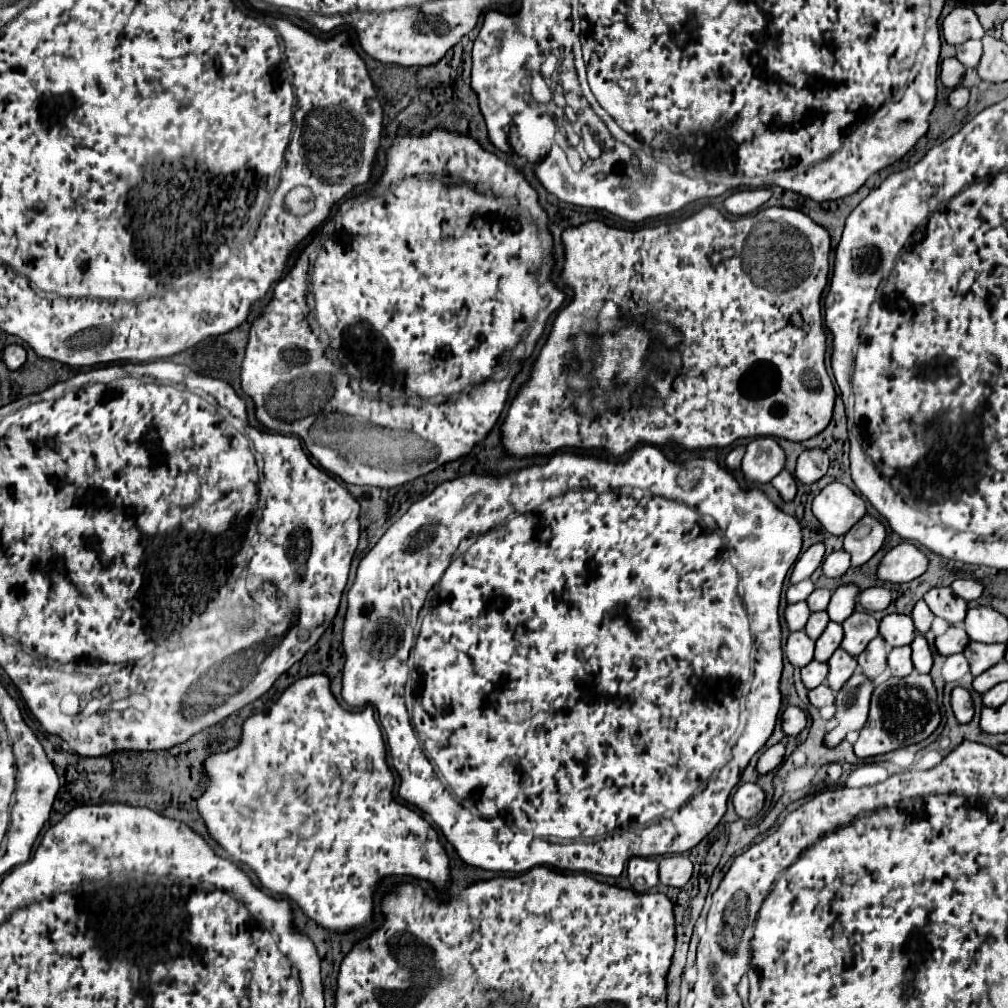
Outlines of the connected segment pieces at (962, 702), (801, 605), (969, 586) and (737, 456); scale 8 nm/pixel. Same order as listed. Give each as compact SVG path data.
M953 688L953 692L951 692L951 708L953 708L955 718L961 724L967 724L973 718L971 694L965 688Z
M797 602L797 604L789 604L785 608L785 622L787 622L787 628L789 632L797 632L797 630L803 630L805 624L807 624L807 618L809 618L809 606L807 602Z
M955 580L953 584L951 584L951 590L959 596L959 598L963 598L963 600L977 600L979 596L981 596L981 592L983 592L983 586L977 582L977 580Z
M737 446L737 448L733 448L733 450L729 452L729 456L725 458L725 464L727 464L727 468L729 468L729 470L739 470L743 454L745 454L745 446Z

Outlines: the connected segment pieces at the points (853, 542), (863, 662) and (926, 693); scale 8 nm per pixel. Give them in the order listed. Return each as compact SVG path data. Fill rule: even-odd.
M867 514L853 526L853 530L845 534L843 550L849 552L851 566L857 568L865 564L881 548L883 540L885 540L885 526L877 518Z
M881 636L873 638L869 646L861 652L861 656L857 656L857 670L869 680L877 680L887 668L887 654L889 646L885 644L885 640Z
M911 672L905 678L889 678L875 686L871 696L871 712L861 728L859 740L855 742L855 756L869 758L897 750L899 746L909 746L925 740L941 722L937 708L937 692L931 676Z

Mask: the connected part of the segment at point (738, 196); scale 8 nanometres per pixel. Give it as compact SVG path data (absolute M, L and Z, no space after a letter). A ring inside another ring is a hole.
M745 188L745 190L733 192L725 200L725 208L735 216L745 216L761 208L769 198L771 198L769 188Z

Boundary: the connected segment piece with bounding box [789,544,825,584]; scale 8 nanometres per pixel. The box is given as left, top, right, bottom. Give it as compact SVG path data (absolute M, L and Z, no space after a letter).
M813 544L811 548L807 548L793 566L793 572L791 572L791 578L789 578L791 584L797 584L797 582L809 578L821 566L823 556L825 556L825 546L823 544Z

